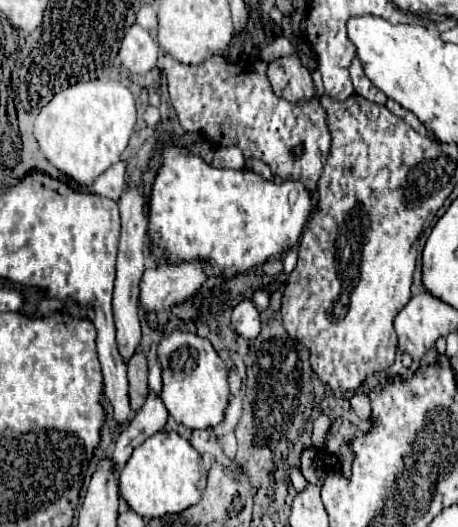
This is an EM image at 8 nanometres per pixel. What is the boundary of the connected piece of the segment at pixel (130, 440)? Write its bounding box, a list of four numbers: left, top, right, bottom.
[110,396,168,472]

